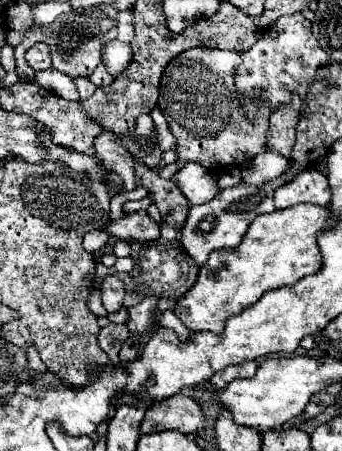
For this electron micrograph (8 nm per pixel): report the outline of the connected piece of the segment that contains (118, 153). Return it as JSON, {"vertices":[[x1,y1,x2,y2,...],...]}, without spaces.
{"vertices":[[109,132,97,136,95,148,97,156,105,162,109,172,117,172,117,176,121,176,125,192,131,192,137,186,137,182,135,182,135,162,129,156,129,152,125,152,125,148,119,146,119,142,115,142]]}

